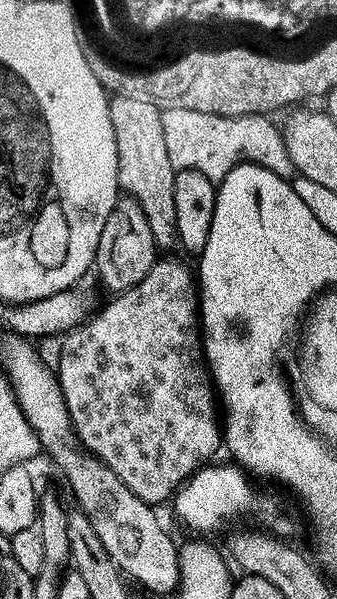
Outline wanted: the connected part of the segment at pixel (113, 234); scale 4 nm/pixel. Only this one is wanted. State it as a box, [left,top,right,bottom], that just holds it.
[94,194,158,294]

